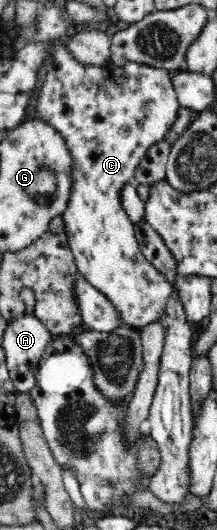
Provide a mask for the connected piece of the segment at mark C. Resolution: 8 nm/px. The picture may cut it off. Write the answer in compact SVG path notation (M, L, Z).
M62 40L51 44L44 68L44 81L34 95L34 117L44 120L60 133L70 152L72 183L62 217L67 243L80 275L117 307L124 326L141 329L161 321L164 319L167 301L177 288L140 252L134 228L136 223L130 220L124 210L121 191L134 180L134 171L147 149L154 142L164 139L174 122L180 105L172 72L132 60L126 61L124 65L115 65L110 59L104 65L84 65L72 57Z

